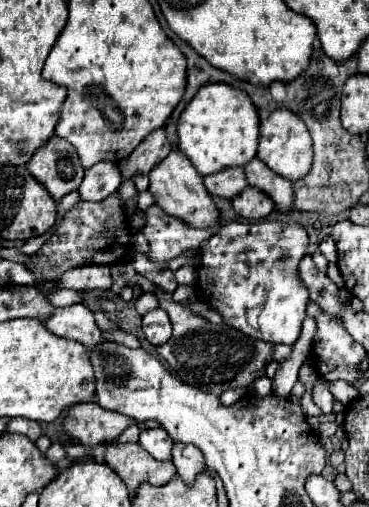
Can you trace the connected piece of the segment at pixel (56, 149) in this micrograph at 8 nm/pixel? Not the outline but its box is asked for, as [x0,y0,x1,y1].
[26,136,84,202]

